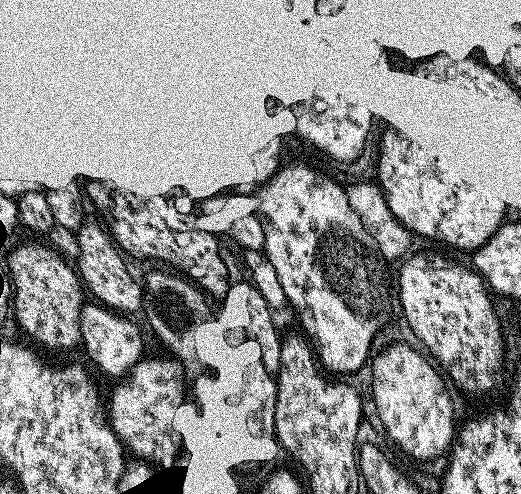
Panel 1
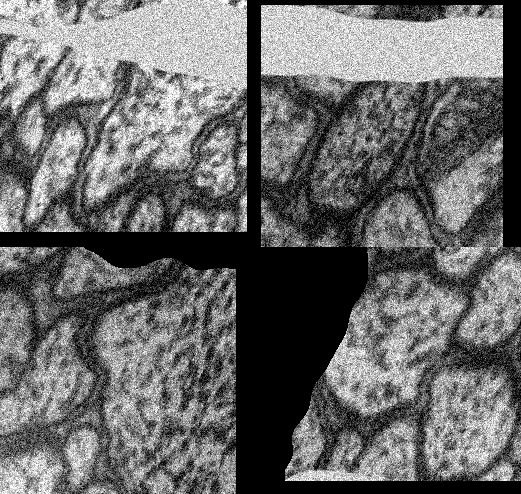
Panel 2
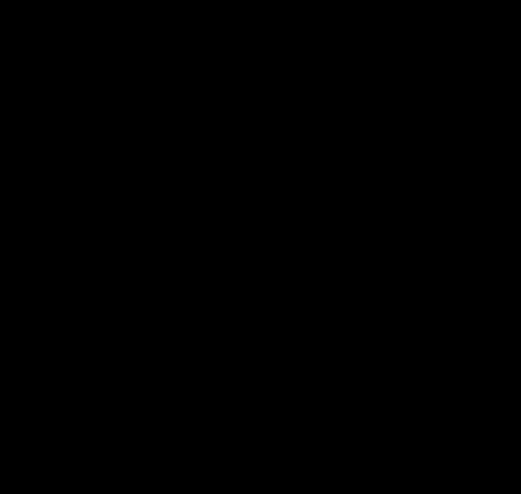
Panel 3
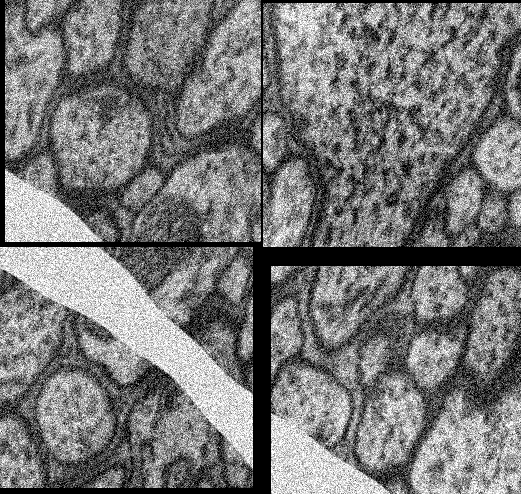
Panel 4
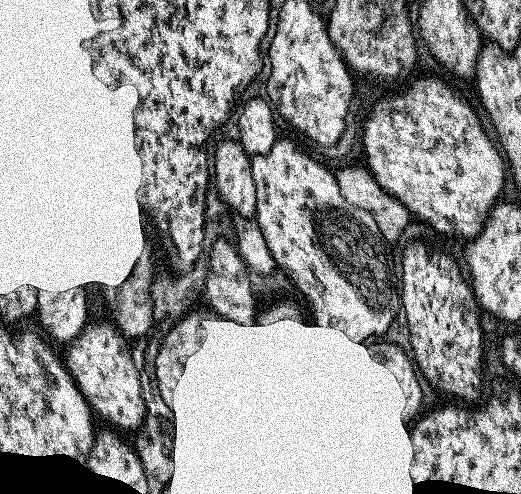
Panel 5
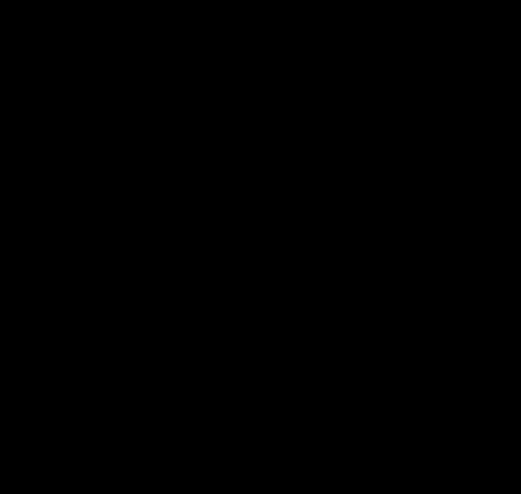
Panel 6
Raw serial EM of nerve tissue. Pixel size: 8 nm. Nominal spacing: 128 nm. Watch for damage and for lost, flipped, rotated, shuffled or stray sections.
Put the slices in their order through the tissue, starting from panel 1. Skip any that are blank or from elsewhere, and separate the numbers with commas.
1, 5, 4, 2

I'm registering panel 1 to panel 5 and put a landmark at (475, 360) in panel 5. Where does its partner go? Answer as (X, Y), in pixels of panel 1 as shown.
(495, 354)

